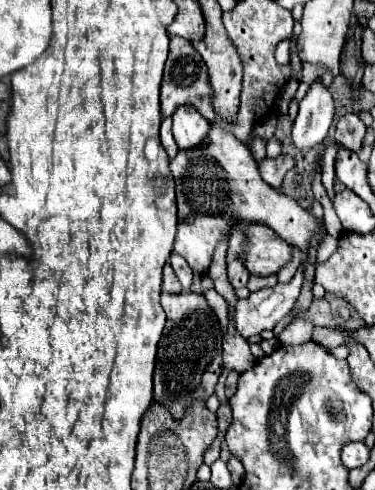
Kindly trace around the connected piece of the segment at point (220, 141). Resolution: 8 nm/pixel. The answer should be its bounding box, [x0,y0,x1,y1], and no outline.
[170,125,318,273]

